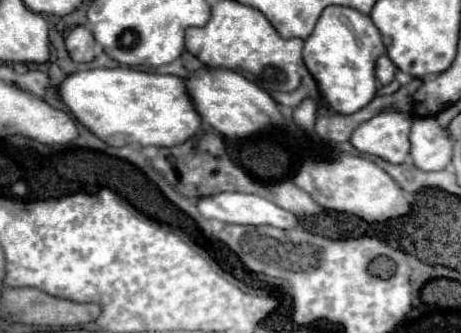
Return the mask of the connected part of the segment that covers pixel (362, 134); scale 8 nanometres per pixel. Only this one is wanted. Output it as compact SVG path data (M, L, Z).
M380 113L364 123L360 123L350 143L360 153L370 153L382 157L390 163L404 163L410 153L408 131L410 131L412 117L408 113Z

